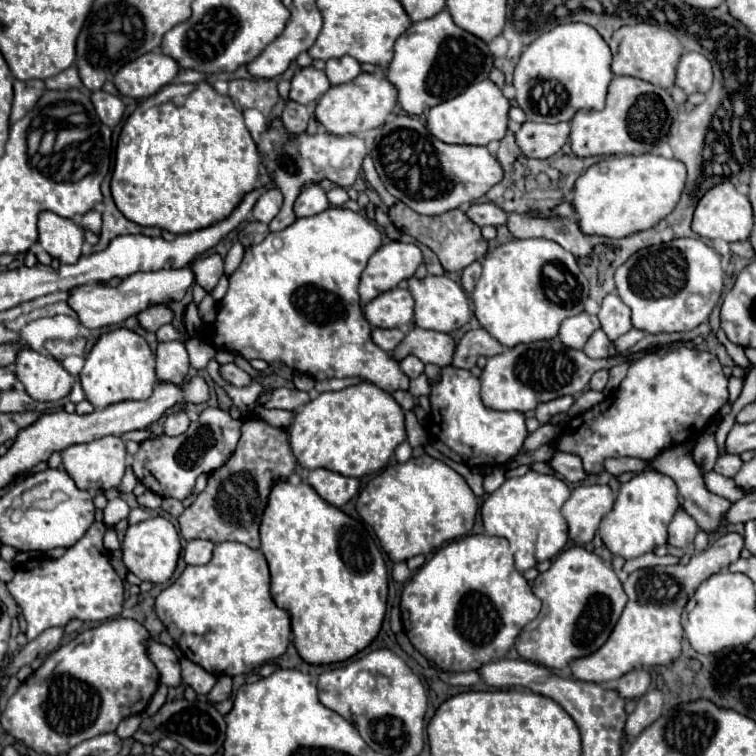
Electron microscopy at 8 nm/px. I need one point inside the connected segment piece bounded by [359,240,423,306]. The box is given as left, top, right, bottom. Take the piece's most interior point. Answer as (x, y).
(393, 262)

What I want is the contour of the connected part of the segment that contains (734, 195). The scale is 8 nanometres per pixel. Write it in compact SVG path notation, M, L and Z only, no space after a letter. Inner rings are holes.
M723 182L723 186L715 186L715 190L709 190L697 204L695 218L693 218L693 232L697 232L703 238L715 240L721 238L725 242L739 242L747 240L753 228L753 210L747 196L739 194L731 182Z

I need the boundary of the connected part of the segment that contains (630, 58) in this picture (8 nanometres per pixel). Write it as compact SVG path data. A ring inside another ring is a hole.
M653 24L621 26L613 34L609 46L613 50L613 64L611 64L613 74L633 76L633 78L639 78L639 80L645 80L645 82L651 82L651 84L663 86L663 88L673 86L675 68L683 54L683 46L671 32L663 30L661 26L653 26Z

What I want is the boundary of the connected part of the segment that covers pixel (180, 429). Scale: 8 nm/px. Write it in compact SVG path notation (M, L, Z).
M173 412L165 418L163 424L163 434L165 436L179 436L189 428L189 418L185 412Z

